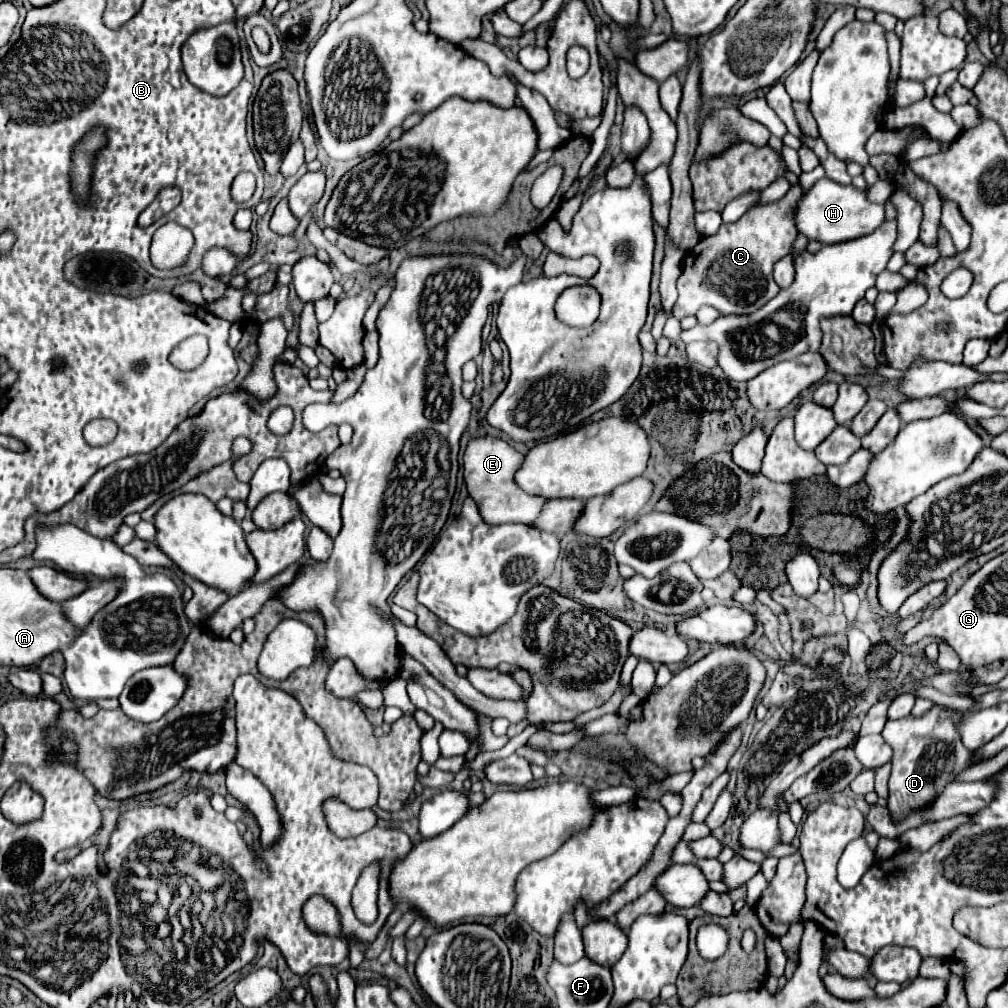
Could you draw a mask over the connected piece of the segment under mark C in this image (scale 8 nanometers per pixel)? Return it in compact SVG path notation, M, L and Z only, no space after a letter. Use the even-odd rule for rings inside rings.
M790 186L784 198L754 206L734 224L722 224L714 236L702 238L696 248L684 256L682 274L678 278L678 300L688 306L688 318L680 320L682 328L696 326L694 314L700 306L712 306L724 316L752 314L752 310L758 310L780 292L772 278L772 266L790 254L792 242L798 236L796 224L792 222L792 208L800 196L802 186Z

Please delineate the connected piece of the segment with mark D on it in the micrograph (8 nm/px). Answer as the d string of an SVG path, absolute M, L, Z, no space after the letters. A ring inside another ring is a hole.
M940 706L932 708L922 718L906 716L898 720L888 720L882 730L882 738L894 750L894 778L890 778L888 796L888 810L894 822L904 818L904 814L910 814L912 810L922 810L924 806L930 806L932 798L936 798L936 794L940 794L944 786L956 780L956 744L962 742L950 718L938 722L938 712Z

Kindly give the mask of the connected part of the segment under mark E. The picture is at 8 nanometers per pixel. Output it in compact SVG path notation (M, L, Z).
M484 436L484 438L472 438L464 450L464 482L468 488L468 494L474 498L480 516L484 516L484 522L490 524L506 524L506 522L522 522L522 524L532 524L540 510L542 504L546 502L540 496L530 496L522 492L514 484L514 472L522 464L522 454L516 452L508 442L494 438L494 436Z

